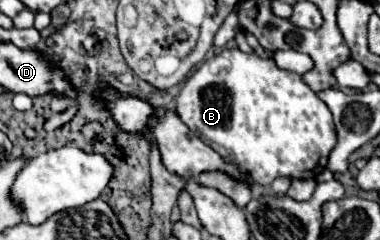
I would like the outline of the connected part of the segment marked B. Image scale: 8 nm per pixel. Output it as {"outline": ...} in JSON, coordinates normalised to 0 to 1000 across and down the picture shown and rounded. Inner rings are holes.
{"outline":[[[587,204],[576,229],[518,279],[466,396],[466,479],[482,479],[482,513],[534,596],[550,596],[550,613],[561,613],[576,646],[613,663],[629,696],[645,696],[661,746],[692,779],[708,779],[729,738],[829,746],[861,696],[866,629],[876,621],[876,596],[887,596],[866,454],[834,388],[797,346],[792,313],[745,296],[718,271],[713,246],[687,246],[629,204]]]}

